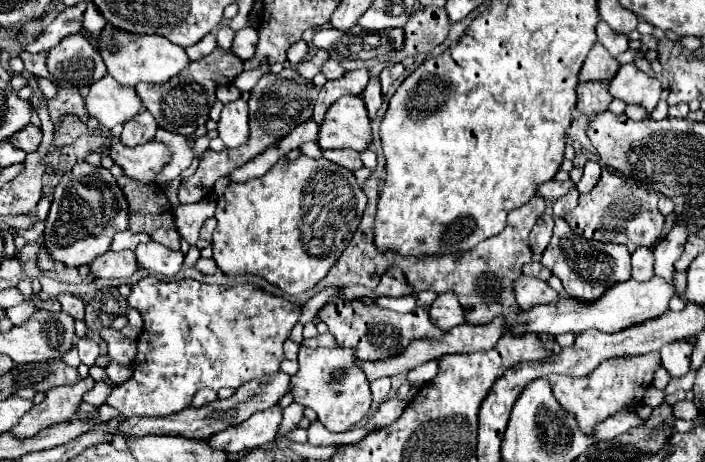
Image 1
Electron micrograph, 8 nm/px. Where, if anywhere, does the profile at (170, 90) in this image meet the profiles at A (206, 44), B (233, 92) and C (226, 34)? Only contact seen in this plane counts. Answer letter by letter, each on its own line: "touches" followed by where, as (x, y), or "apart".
A: touches (204, 56)
B: touches (218, 87)
C: touches (223, 48)

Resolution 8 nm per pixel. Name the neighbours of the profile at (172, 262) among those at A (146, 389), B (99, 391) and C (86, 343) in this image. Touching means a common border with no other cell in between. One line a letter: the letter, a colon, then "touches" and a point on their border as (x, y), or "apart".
A: touches (160, 277)
B: apart
C: apart

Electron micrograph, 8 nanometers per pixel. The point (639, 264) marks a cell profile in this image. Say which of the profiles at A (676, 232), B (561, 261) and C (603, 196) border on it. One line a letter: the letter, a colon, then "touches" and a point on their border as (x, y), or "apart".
A: touches (654, 261)
B: touches (630, 265)
C: touches (642, 246)

